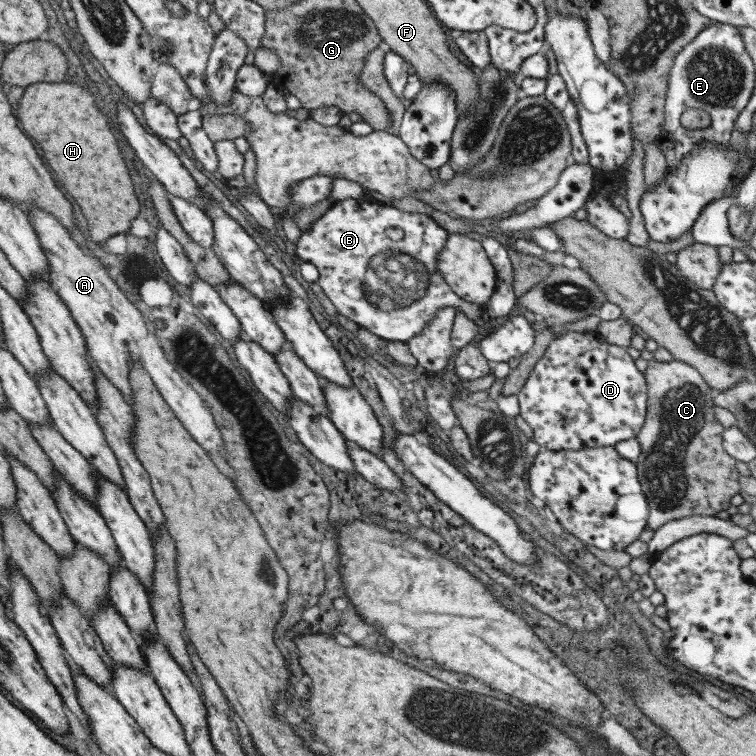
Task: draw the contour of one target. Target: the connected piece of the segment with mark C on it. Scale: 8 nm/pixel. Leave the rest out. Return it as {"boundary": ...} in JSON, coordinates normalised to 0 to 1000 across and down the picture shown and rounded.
{"boundary":[[[861,475],[856,481],[852,495],[857,509],[857,545],[853,560],[841,577],[848,599],[840,615],[844,635],[858,668],[854,697],[868,702],[889,688],[910,683],[946,683],[956,675],[960,676],[967,669],[967,659],[979,652],[980,643],[976,640],[974,607],[958,595],[955,587],[954,577],[959,566],[947,556],[944,548],[942,512],[933,505],[921,487],[905,478],[892,475],[886,479],[870,479]]]}

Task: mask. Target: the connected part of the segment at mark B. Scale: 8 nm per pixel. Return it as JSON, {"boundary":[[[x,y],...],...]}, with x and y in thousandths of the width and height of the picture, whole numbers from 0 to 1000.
{"boundary":[[[480,258],[438,271],[430,283],[413,295],[409,306],[399,307],[390,324],[396,345],[410,347],[421,356],[421,376],[447,415],[508,450],[540,454],[585,407],[599,406],[632,431],[640,431],[648,423],[647,415],[636,405],[610,397],[578,358],[577,343],[593,311],[593,306],[561,282],[538,282]]]}

